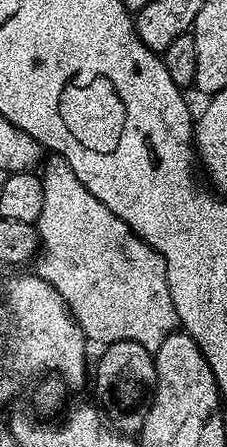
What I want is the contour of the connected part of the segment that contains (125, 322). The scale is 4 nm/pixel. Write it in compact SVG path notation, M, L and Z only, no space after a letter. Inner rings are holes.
M49 155L43 161L40 175L43 180L42 216L38 216L38 220L34 223L36 231L40 234L40 251L34 262L34 273L42 280L46 280L46 284L53 286L58 292L58 296L62 296L62 300L68 306L68 310L74 316L76 323L82 328L84 337L89 343L100 342L101 347L106 347L115 342L137 342L142 344L142 348L146 348L149 352L156 351L162 344L162 340L166 340L166 336L173 333L178 326L174 312L174 300L170 296L170 284L166 280L164 257L154 248L150 248L150 244L142 241L127 224L118 220L118 216L114 216L114 212L110 212L110 208L106 208L106 204L102 204L102 200L98 200L98 196L93 196L90 193L90 188L86 188L75 175L70 164L66 164L64 157Z

